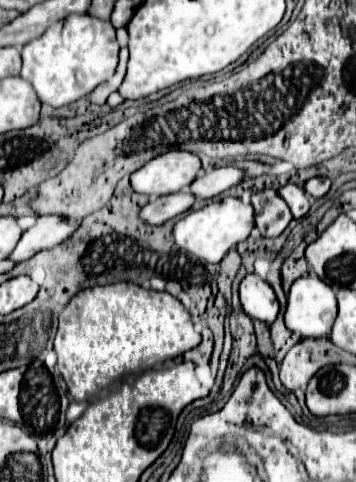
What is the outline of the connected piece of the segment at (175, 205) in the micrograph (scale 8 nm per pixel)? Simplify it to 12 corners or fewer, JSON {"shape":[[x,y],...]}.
{"shape":[[191,191],[151,197],[147,223],[165,223],[195,203]]}

